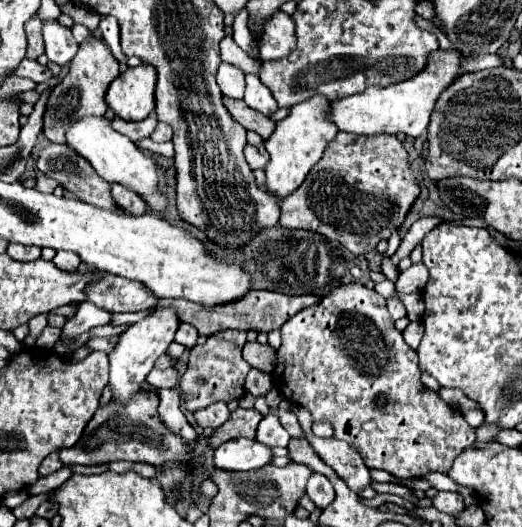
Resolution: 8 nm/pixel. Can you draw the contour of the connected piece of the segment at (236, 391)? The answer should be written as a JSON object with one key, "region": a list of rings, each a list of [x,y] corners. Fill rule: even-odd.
{"region":[[[228,329],[228,331],[220,331],[208,337],[204,345],[196,345],[190,351],[188,369],[180,379],[180,389],[184,393],[184,405],[188,411],[202,409],[216,401],[228,403],[232,399],[240,399],[246,393],[244,379],[250,371],[250,365],[242,359],[244,343],[246,343],[246,331]]]}

